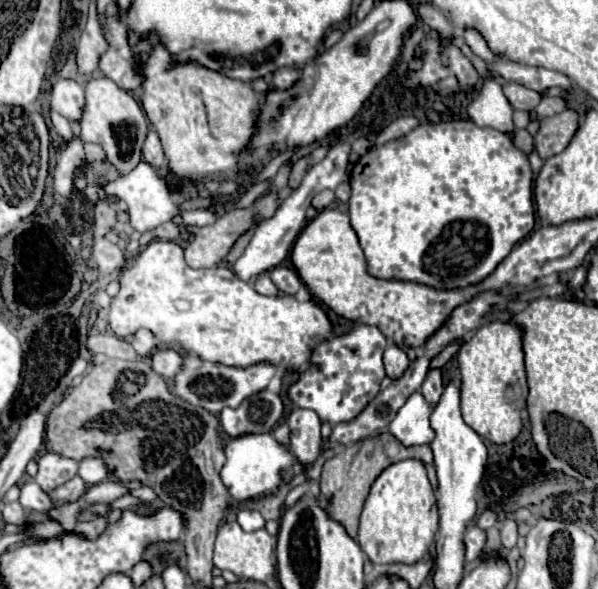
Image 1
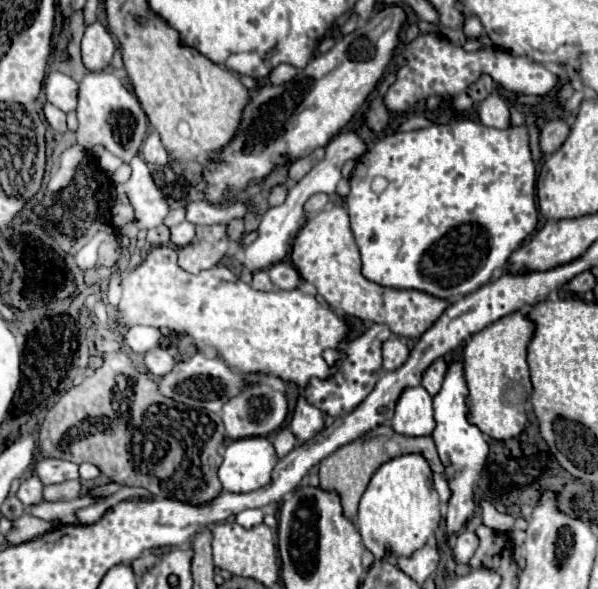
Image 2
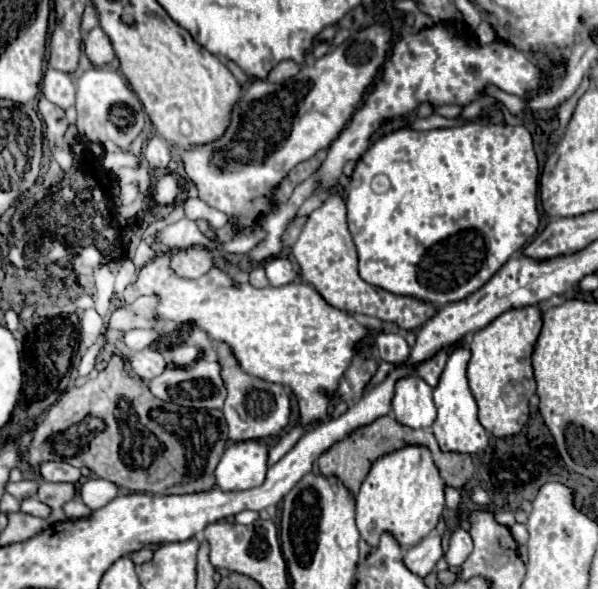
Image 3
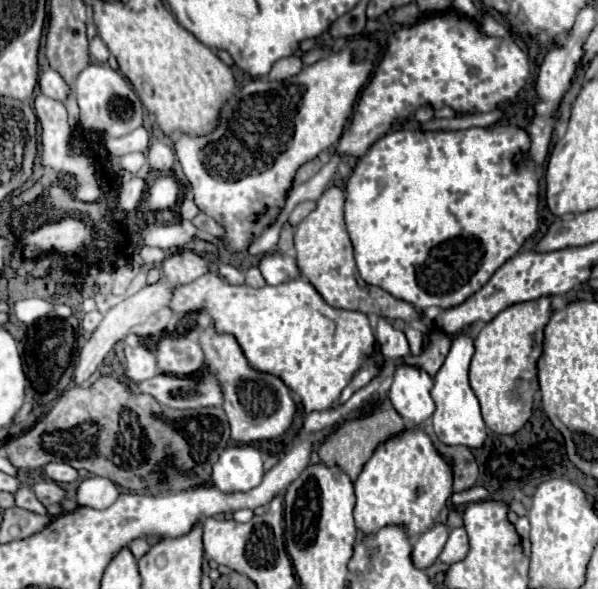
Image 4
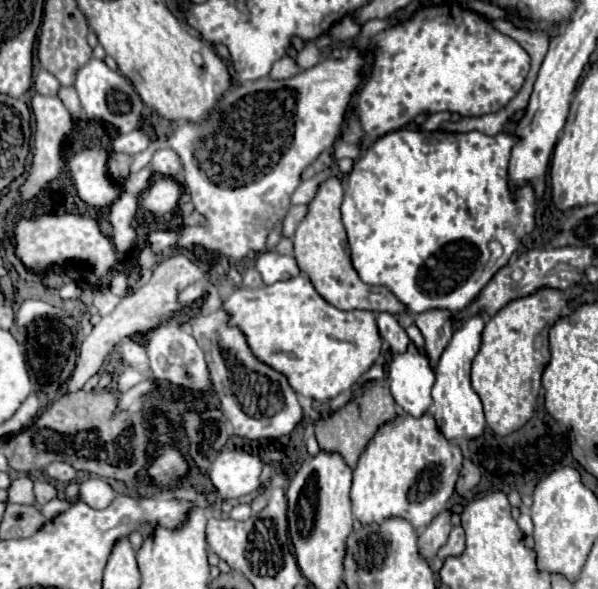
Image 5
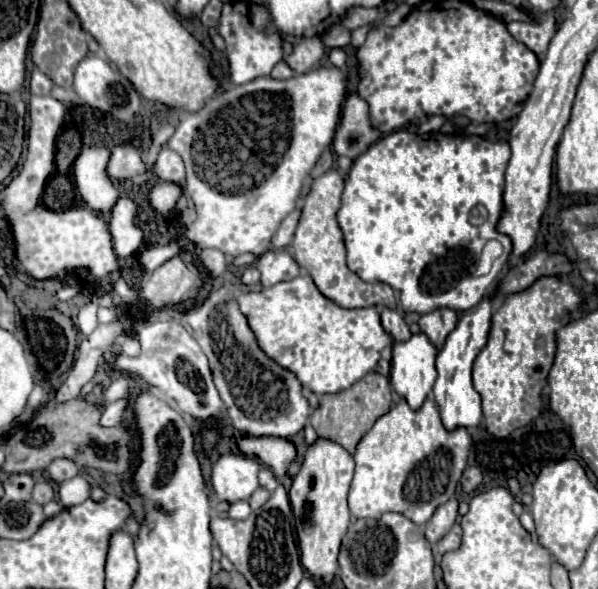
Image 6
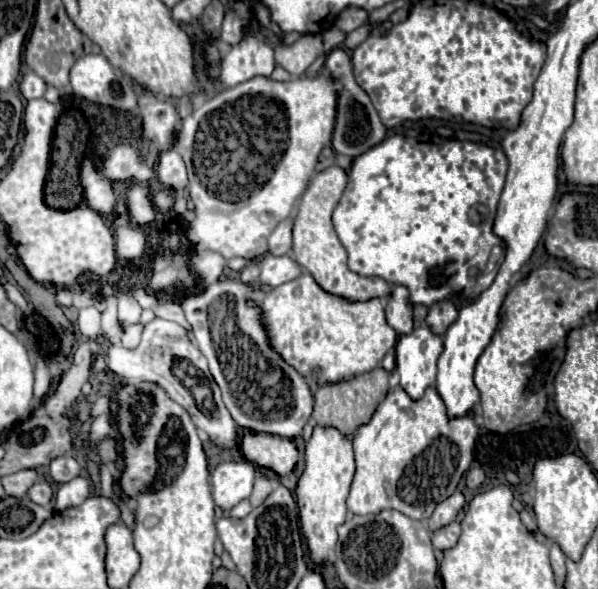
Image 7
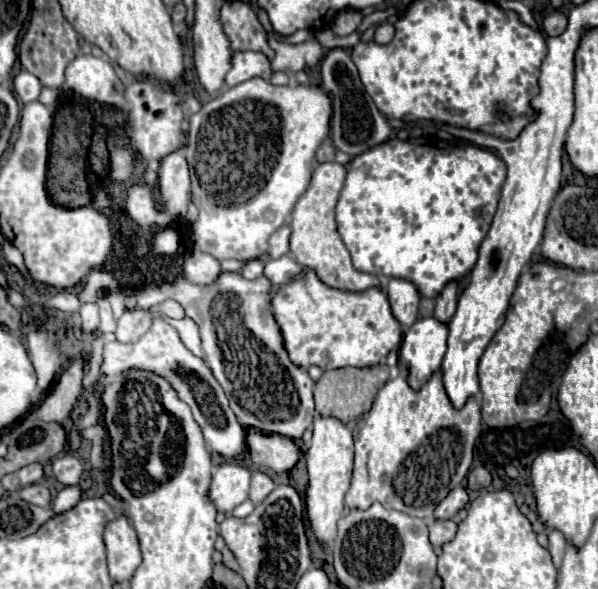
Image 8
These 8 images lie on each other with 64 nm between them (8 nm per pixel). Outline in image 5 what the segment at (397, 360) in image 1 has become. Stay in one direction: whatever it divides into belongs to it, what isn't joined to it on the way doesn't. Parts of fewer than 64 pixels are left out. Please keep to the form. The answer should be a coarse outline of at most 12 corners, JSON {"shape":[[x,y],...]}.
{"shape":[[380,312],[380,336],[392,354],[410,344],[396,316]]}

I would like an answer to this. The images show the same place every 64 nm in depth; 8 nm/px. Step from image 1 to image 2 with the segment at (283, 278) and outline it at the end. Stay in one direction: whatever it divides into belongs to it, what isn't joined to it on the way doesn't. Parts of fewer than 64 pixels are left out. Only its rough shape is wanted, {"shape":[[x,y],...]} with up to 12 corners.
{"shape":[[276,262],[268,276],[276,288],[292,290],[300,274],[290,262]]}

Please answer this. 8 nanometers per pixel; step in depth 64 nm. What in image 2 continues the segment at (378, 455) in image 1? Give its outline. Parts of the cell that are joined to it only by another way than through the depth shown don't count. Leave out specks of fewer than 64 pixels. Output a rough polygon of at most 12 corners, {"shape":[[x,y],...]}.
{"shape":[[380,424],[320,462],[320,486],[336,490],[354,518],[376,468],[420,452],[444,464],[430,436],[400,436]]}

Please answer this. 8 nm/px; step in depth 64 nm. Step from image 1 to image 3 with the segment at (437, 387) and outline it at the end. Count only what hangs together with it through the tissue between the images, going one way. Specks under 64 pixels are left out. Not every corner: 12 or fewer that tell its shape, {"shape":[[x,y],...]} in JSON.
{"shape":[[448,350],[416,364],[414,372],[434,388],[444,370]]}

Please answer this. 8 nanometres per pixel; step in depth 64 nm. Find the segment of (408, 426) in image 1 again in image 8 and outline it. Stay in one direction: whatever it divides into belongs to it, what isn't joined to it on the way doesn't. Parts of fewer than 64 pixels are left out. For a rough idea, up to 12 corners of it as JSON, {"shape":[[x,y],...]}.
{"shape":[[434,316],[404,332],[400,362],[420,388],[440,368],[448,324]]}

